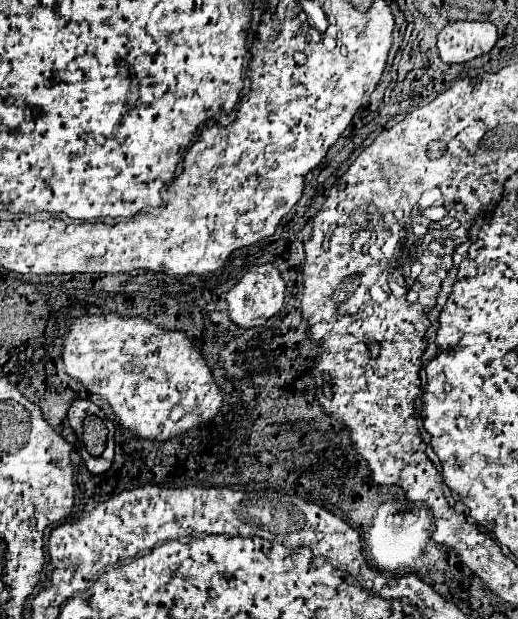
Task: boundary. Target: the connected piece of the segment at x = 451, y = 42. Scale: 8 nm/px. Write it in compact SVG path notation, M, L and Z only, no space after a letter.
M454 21L438 35L438 51L444 63L466 63L490 53L496 45L496 25L488 21Z

